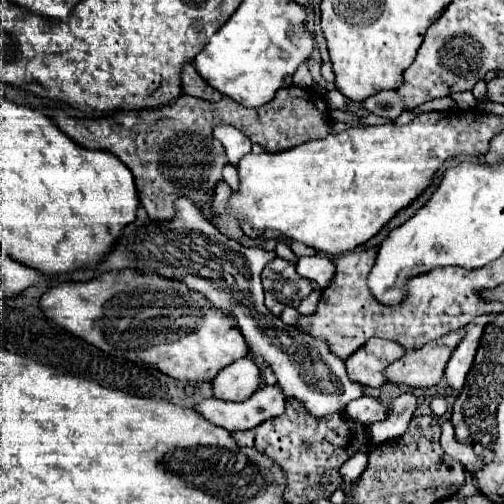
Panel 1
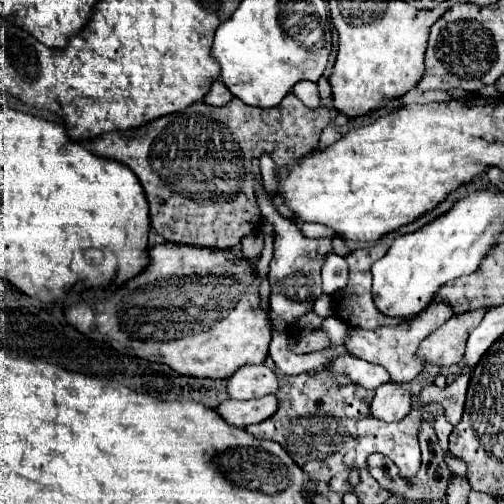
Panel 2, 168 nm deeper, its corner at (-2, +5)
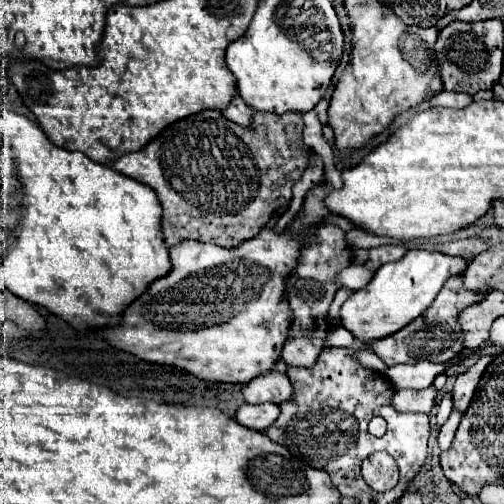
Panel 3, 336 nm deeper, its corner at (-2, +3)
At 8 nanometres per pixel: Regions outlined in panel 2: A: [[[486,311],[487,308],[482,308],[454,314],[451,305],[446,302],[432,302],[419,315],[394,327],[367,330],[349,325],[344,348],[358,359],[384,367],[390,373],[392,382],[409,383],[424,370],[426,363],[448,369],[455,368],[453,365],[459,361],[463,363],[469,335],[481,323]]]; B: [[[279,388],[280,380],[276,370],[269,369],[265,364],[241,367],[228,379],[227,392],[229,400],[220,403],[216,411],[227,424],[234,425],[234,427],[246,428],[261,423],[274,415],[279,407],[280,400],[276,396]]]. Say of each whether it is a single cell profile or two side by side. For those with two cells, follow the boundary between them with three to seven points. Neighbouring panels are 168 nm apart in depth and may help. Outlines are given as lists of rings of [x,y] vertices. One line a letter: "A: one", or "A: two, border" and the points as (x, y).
A: two, border (454, 314), (445, 320), (418, 347), (417, 355), (426, 362)
B: two, border (275, 394), (247, 399), (229, 398)

